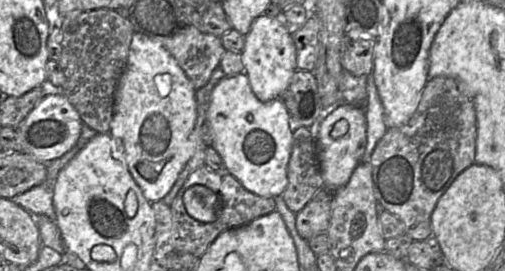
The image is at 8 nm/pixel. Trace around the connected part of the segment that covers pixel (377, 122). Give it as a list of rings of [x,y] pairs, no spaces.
[[[372,72],[367,76],[367,106],[365,109],[367,124],[367,142],[362,162],[370,162],[371,155],[382,137],[387,132],[384,109],[374,83]]]

